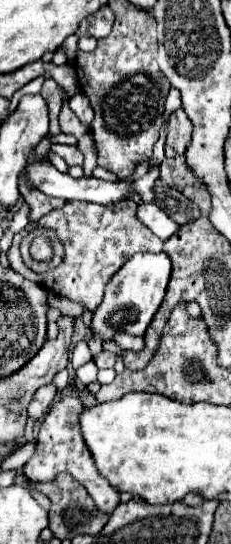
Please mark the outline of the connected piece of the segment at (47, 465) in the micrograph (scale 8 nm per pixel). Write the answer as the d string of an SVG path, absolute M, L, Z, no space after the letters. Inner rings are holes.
M62 397L60 401L52 403L38 433L36 453L28 463L24 463L22 471L28 479L36 479L42 483L54 481L58 473L76 473L76 479L82 479L82 483L88 485L88 493L94 499L96 509L110 515L120 503L120 493L110 483L106 483L104 477L100 477L98 469L94 469L94 461L90 461L90 453L86 453L86 445L82 441L80 425L78 425L78 413L82 409L84 405L80 403L78 397Z

